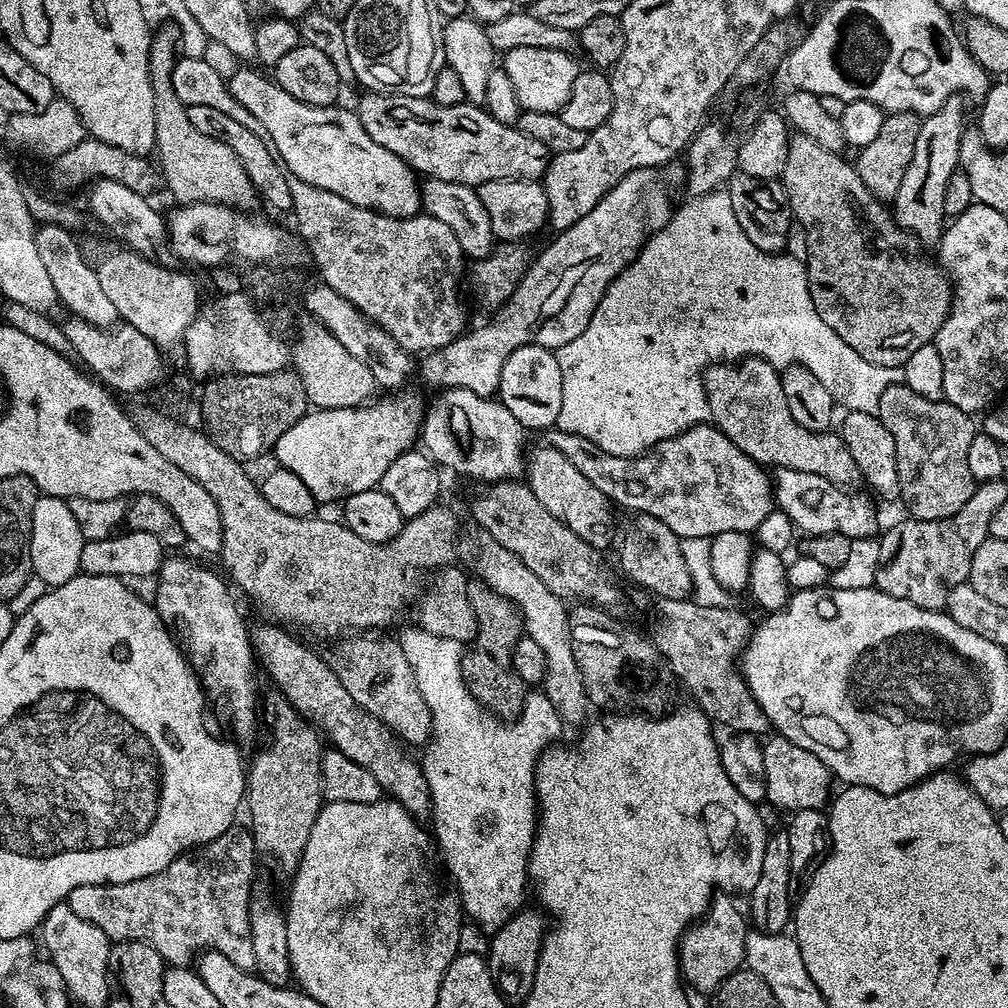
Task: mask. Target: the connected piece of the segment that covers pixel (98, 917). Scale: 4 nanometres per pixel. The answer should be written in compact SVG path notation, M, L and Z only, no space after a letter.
M233 826L227 832L223 832L218 838L214 838L210 842L183 852L177 860L170 862L170 866L166 866L166 870L158 870L158 874L150 874L146 878L138 878L134 882L126 882L125 884L74 886L74 890L70 890L66 902L70 906L70 910L74 910L74 914L78 914L78 918L86 918L86 922L94 922L94 926L98 926L98 930L102 930L102 934L106 934L109 941L144 940L150 946L154 946L154 950L158 950L158 954L164 959L165 965L188 966L197 959L198 954L203 953L205 950L211 950L213 952L226 954L226 958L230 958L230 962L234 962L234 966L245 970L252 970L254 969L254 942L250 942L248 901L254 891L252 879L256 876L256 859L258 859L258 853L256 850L255 836L252 835L247 827L239 828L239 826Z

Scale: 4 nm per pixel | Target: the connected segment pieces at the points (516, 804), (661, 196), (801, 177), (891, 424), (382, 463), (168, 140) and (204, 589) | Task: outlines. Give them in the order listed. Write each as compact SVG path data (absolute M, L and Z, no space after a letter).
M411 626L404 633L398 636L402 646L402 654L406 654L406 662L410 662L410 670L414 670L414 679L418 681L418 690L422 690L422 698L426 698L426 706L432 719L431 737L426 747L423 749L424 760L422 767L426 774L426 786L430 790L432 799L431 818L436 823L436 832L434 828L434 840L440 843L440 852L444 855L444 864L448 867L450 875L456 879L455 891L458 893L460 907L463 909L463 915L471 923L476 924L484 932L495 934L507 920L511 920L516 915L520 904L524 900L524 891L529 891L530 881L528 879L528 855L532 853L532 843L536 837L536 826L538 823L538 805L536 802L536 763L540 761L540 756L544 749L553 743L552 740L562 729L562 721L559 714L550 706L550 698L546 698L543 691L532 690L524 697L524 707L520 709L520 715L512 719L504 719L493 716L488 709L482 707L474 698L474 694L468 689L468 683L464 681L464 671L462 670L462 660L465 649L461 641L454 638L442 638L438 634L430 634L430 630L419 626Z
M639 168L626 174L605 196L574 226L566 231L553 235L552 241L537 254L529 263L524 276L510 294L505 304L499 305L489 324L481 328L465 331L463 334L450 341L448 345L439 350L433 350L419 361L418 376L428 384L437 384L437 389L465 388L474 390L474 394L495 397L500 391L500 371L506 358L518 348L526 344L537 344L543 348L553 350L566 346L566 342L574 342L582 330L590 322L598 302L610 286L610 282L623 268L635 260L641 248L644 247L648 237L662 230L666 222L672 217L674 204L668 201L668 180L663 176L660 168Z
M799 134L793 135L788 141L782 183L786 190L786 198L790 202L790 210L795 223L799 227L800 224L804 227L804 244L808 247L806 267L808 269L810 298L814 298L814 310L818 310L818 314L822 314L822 322L826 322L826 326L830 326L830 330L834 330L834 334L838 334L838 338L842 338L842 342L846 342L846 346L850 346L859 356L866 358L866 362L887 368L900 368L906 362L906 358L910 358L910 354L914 354L914 350L918 350L918 346L926 346L935 341L942 322L946 322L948 312L952 309L952 282L939 263L933 257L932 260L928 257L931 255L925 251L920 241L896 221L889 205L885 201L874 198L874 194L870 194L870 190L856 173L855 167L849 161L847 164L843 160L844 158L841 153L826 150L824 147L818 146L818 142L810 142L810 138Z
M891 384L878 398L876 415L890 430L898 458L899 499L908 507L907 515L918 520L941 520L958 514L970 499L978 481L970 474L966 454L978 431L969 413L958 410L949 400L922 398L903 384Z
M408 393L384 394L384 397L365 402L356 408L317 408L305 412L302 419L294 422L282 438L274 446L276 452L275 463L296 478L301 479L310 490L310 494L321 504L328 504L331 500L343 502L349 496L362 494L362 490L370 490L379 485L382 474L386 474L386 466L403 452L417 443L422 423L422 404Z
M169 22L155 29L148 51L150 82L154 90L154 156L160 159L158 167L163 183L166 188L168 184L169 190L172 191L173 201L182 204L214 202L241 210L255 209L252 207L258 203L258 193L236 150L231 149L218 137L196 130L187 113L188 105L181 102L178 94L174 94L172 75L179 47L180 29L175 23Z
M180 554L169 555L164 560L155 577L154 607L164 623L178 633L183 651L200 677L205 693L211 699L213 696L216 700L224 700L228 707L228 720L232 723L231 735L237 741L252 740L256 736L256 720L258 724L258 660L254 655L250 628L244 625L244 616L232 597L233 589L223 575L215 576L210 569L176 555Z

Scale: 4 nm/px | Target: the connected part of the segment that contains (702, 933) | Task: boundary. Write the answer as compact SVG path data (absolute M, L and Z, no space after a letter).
M720 894L720 897L709 906L708 913L697 924L695 921L680 937L678 949L680 970L687 987L693 993L694 991L705 992L705 994L715 992L723 980L730 978L730 974L741 971L744 964L744 951L750 924L745 913L743 916L739 906L728 896L731 895Z

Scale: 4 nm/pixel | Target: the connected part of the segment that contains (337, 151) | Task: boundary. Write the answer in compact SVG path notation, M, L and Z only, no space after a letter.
M240 66L233 76L227 77L228 89L262 126L266 126L266 134L274 149L279 162L291 175L297 176L302 182L310 186L318 186L322 190L330 190L330 194L338 194L338 198L346 198L346 202L354 202L354 206L369 208L387 216L414 216L421 211L421 185L418 183L417 173L398 154L390 154L386 146L378 146L370 134L366 134L366 126L356 117L351 107L341 106L309 106L306 102L298 102L282 86L278 86L275 79L255 72L252 66Z

